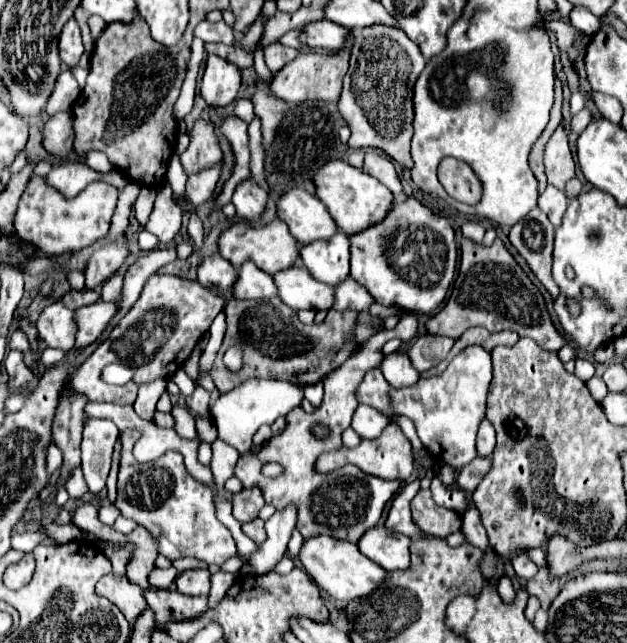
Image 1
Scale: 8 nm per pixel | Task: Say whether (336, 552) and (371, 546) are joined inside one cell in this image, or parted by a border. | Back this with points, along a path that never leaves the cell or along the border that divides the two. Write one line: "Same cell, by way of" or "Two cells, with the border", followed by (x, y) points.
Two cells, with the border (358, 544), (359, 551), (362, 551), (363, 555), (366, 555), (371, 561), (378, 563), (389, 572)

